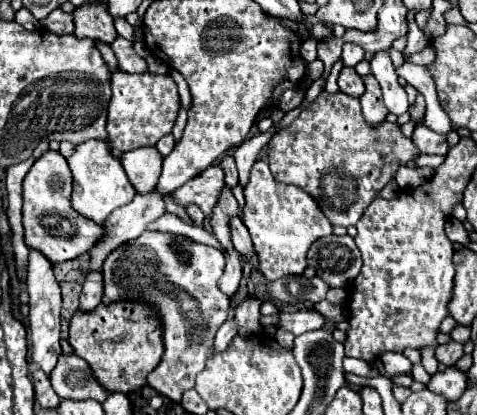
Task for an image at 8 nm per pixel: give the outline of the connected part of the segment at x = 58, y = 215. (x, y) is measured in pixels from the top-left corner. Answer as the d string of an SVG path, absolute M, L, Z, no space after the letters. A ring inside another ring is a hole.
M46 151L32 169L24 177L22 189L22 225L24 225L24 241L30 249L36 249L48 257L52 263L62 263L68 259L76 259L82 253L88 253L96 241L102 237L102 225L88 221L78 215L70 207L72 193L72 173L68 169L66 159L56 151Z

